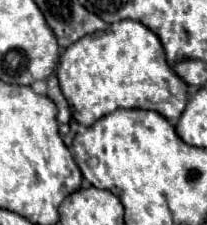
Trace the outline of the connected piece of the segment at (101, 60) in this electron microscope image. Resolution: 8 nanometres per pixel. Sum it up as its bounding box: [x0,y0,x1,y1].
[57,21,189,125]

